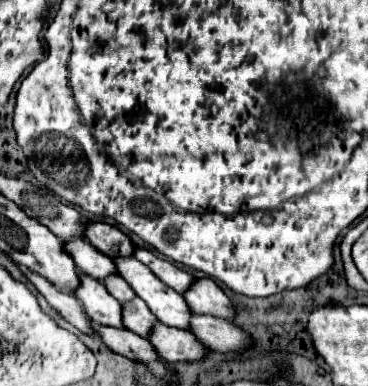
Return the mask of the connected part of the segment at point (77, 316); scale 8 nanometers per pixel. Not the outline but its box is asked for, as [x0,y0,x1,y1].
[18,264,94,336]

